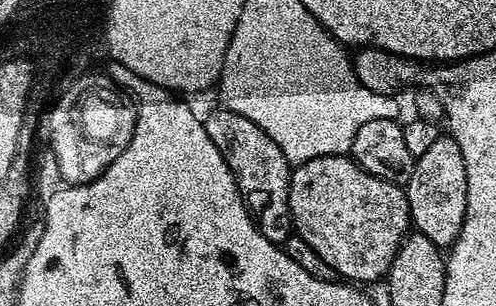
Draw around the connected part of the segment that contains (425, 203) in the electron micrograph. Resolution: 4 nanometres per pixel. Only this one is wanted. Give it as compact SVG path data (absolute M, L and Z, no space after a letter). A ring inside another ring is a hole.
M439 133L436 142L425 153L420 153L414 160L412 177L404 185L408 205L410 206L410 221L413 230L419 235L428 237L436 246L449 249L458 239L460 229L464 225L464 213L468 205L468 177L464 169L464 153L460 153L460 145L448 133Z

